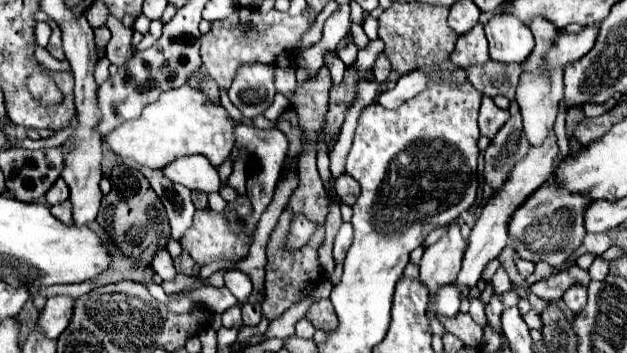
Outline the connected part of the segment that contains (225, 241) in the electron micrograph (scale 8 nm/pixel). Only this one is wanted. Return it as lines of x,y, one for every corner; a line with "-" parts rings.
213,210
195,212
193,226
183,234
181,246
201,266
211,264
211,260
239,260
249,252
245,232
233,234
225,220
225,212

